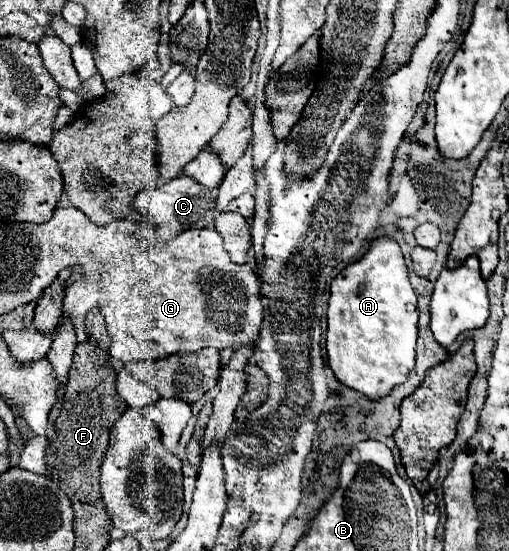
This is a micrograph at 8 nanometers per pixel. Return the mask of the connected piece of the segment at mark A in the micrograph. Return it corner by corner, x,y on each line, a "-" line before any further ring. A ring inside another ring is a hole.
391,237
375,239
359,261
347,265
331,281
327,309
327,357
335,377
343,385
367,395
369,399
381,399
389,395
395,385
407,381
407,375
415,365
417,317
417,297
409,283
409,273
399,243

